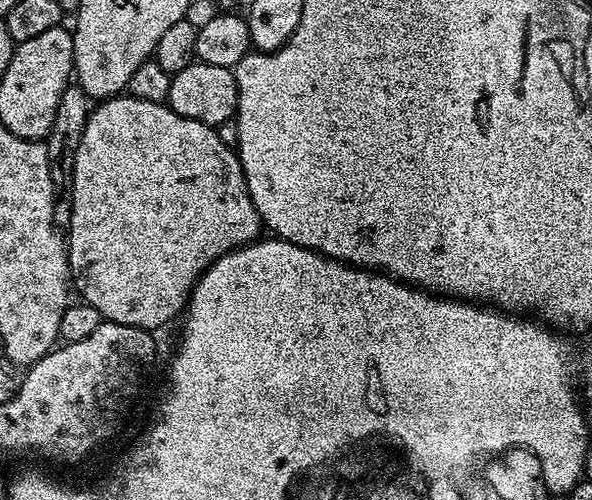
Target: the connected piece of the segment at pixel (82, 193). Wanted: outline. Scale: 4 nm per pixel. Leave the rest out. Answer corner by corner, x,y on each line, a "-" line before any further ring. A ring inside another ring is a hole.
128,95
106,97
92,106
87,123
83,127
83,139
79,139
79,151
75,151
73,160
73,206
67,226
67,248
72,288
76,292
78,289
81,292
80,300
98,309
104,320
157,331
160,325
167,324
177,312
178,316
186,308
190,293
208,265
215,263
215,259
227,255
232,249
241,249
244,245
258,240
262,233
261,216
259,211
255,211
255,203
251,203
241,160
237,158
234,150
225,146
223,139
219,139
214,126
187,119
169,108
168,104

